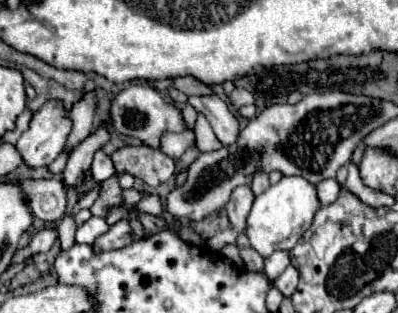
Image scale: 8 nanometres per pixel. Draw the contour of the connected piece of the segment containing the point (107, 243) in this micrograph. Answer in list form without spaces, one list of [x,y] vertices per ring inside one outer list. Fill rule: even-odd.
[[[120,219],[110,227],[108,233],[104,233],[104,237],[98,237],[94,245],[96,245],[96,249],[118,249],[118,247],[124,247],[132,241],[134,241],[134,235],[132,235],[130,221]]]

